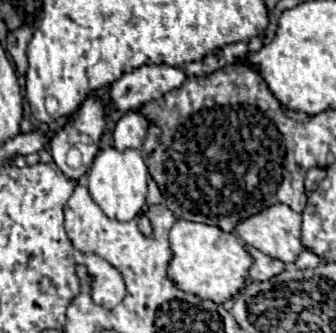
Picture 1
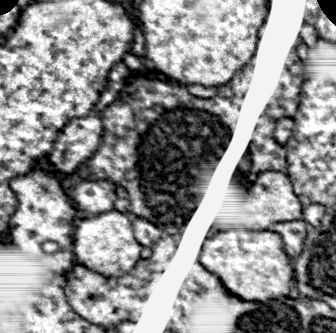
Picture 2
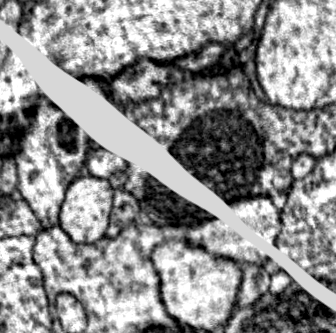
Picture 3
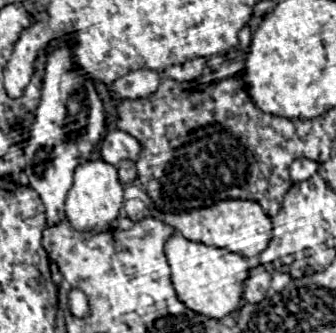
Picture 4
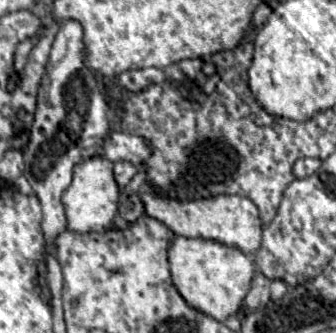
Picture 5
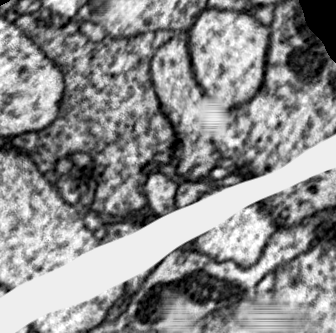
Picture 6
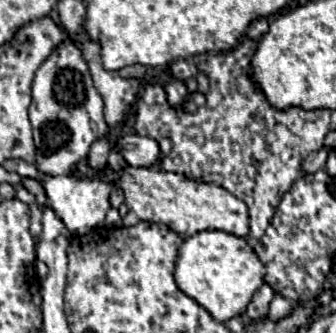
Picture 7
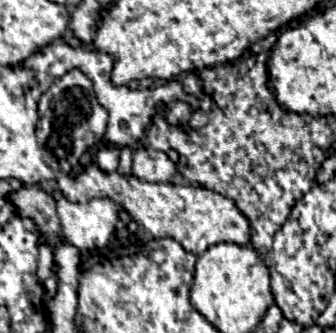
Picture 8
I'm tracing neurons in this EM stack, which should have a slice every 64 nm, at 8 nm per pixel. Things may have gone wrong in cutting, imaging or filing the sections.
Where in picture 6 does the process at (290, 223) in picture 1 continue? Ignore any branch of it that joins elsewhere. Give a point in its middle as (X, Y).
(181, 95)

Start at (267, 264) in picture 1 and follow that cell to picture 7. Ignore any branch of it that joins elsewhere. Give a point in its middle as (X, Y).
(260, 307)

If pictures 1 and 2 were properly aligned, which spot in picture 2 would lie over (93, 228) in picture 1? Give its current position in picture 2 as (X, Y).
(107, 293)

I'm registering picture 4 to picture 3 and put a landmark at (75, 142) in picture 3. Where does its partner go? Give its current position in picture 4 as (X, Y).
(86, 123)

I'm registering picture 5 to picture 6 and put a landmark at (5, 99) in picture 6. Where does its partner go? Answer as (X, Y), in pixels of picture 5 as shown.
(292, 55)

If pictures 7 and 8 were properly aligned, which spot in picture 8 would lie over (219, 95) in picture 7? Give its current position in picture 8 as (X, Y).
(227, 107)

